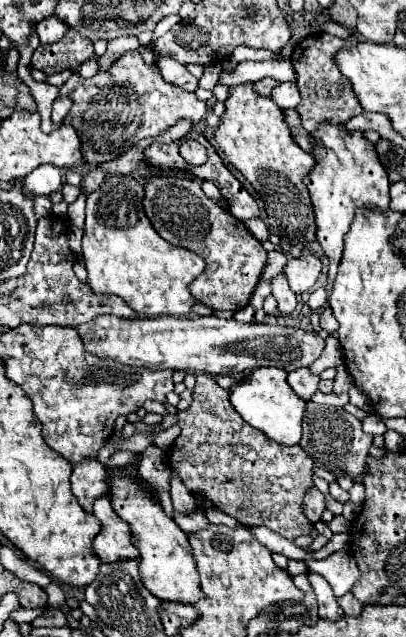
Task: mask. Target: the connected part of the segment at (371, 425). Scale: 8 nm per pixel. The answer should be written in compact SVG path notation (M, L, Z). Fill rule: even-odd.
M370 414L364 418L362 428L364 428L364 432L370 434L370 436L376 436L376 434L384 434L384 432L386 432L384 422L382 422L378 416L370 416Z

